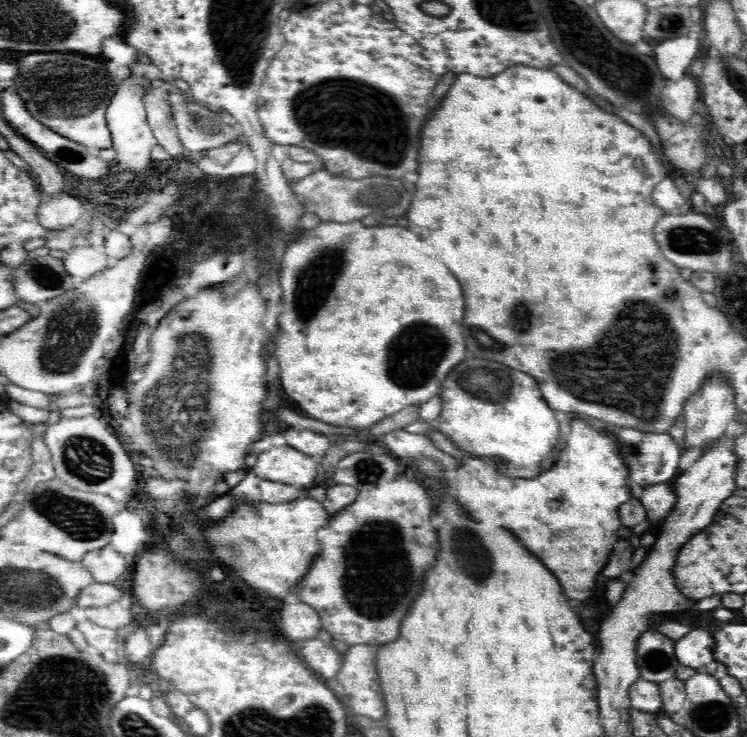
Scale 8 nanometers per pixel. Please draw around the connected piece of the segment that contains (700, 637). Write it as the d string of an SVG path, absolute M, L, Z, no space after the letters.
M692 629L676 640L674 652L678 662L693 669L714 661L714 637L704 629Z

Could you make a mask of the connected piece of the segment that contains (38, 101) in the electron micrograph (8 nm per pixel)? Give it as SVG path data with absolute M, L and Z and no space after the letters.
M34 52L20 58L18 65L18 74L14 78L16 93L38 122L87 148L110 148L112 139L105 112L118 85L114 84L98 56Z

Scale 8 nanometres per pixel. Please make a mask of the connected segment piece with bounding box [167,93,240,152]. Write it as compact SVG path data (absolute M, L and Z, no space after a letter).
M180 94L167 103L178 137L188 152L202 152L240 140L240 134L210 108L184 103Z

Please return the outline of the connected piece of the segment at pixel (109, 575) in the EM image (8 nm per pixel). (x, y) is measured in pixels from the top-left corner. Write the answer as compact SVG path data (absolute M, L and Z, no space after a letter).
M106 545L102 550L86 552L81 561L93 580L100 583L118 580L128 568L124 557L112 545Z

